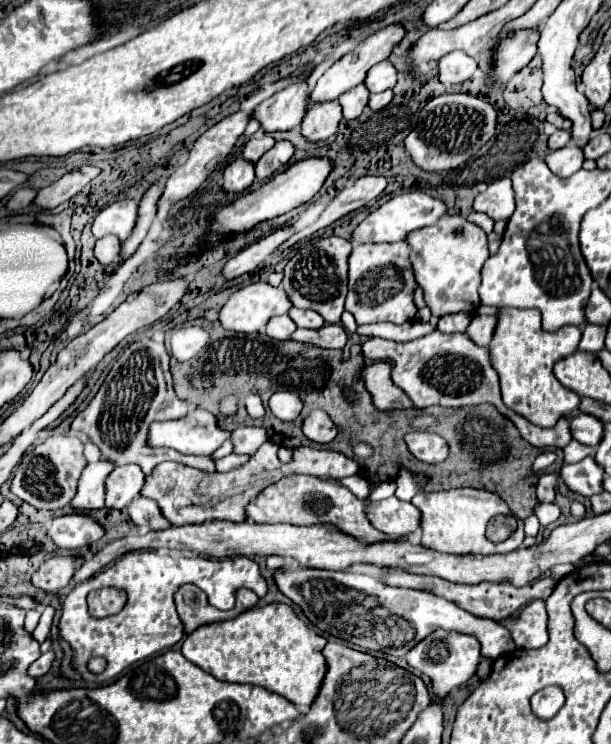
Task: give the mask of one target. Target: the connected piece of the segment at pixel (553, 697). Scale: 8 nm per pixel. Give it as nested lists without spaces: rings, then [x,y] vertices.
[[[557,687],[541,689],[531,697],[531,707],[533,707],[535,715],[539,715],[541,719],[555,717],[555,713],[563,707],[563,703],[565,703],[563,691]]]

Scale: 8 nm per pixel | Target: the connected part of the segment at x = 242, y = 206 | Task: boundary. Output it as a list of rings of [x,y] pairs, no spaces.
[[[311,157],[311,159],[297,161],[287,171],[283,171],[277,177],[273,177],[271,181],[263,183],[261,189],[255,189],[255,191],[251,191],[251,193],[235,199],[233,203],[217,209],[211,215],[211,231],[209,231],[209,239],[207,241],[215,245],[221,239],[229,237],[231,233],[245,233],[245,231],[253,229],[257,223],[261,223],[261,221],[265,221],[269,217],[273,219],[277,215],[283,215],[283,213],[291,211],[297,205],[303,205],[303,203],[311,201],[313,195],[321,189],[323,181],[327,179],[331,167],[333,167],[333,163],[329,159],[323,159],[323,157]]]

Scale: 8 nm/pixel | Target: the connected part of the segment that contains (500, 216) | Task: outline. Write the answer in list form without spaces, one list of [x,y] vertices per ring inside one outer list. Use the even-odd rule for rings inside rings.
[[[499,177],[487,185],[483,193],[475,197],[475,211],[487,213],[495,221],[509,219],[515,211],[515,193],[509,177]]]

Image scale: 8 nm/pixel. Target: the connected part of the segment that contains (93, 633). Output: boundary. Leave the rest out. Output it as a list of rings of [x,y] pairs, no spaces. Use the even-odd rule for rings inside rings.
[[[131,551],[99,575],[83,581],[83,585],[75,585],[63,601],[59,633],[71,645],[73,667],[75,671],[79,671],[83,681],[109,683],[132,665],[163,653],[165,649],[171,649],[177,641],[181,641],[184,627],[175,611],[173,595],[183,583],[201,585],[201,589],[209,597],[209,603],[217,609],[231,609],[235,605],[237,589],[251,589],[259,597],[267,595],[267,581],[261,577],[259,565],[249,557],[229,557],[213,561],[205,557],[175,559],[171,555],[161,555],[155,551]],[[101,587],[123,589],[127,593],[127,603],[117,615],[109,615],[103,619],[87,617],[85,595]],[[91,657],[107,657],[107,669],[99,675],[89,673],[87,661]]]

